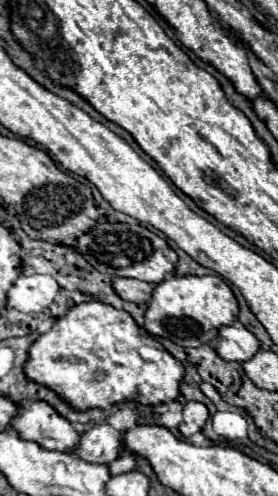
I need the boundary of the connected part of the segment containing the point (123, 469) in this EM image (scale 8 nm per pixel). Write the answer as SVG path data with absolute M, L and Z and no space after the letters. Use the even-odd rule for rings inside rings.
M126 455L126 457L120 457L116 461L112 461L108 465L110 469L110 475L118 475L118 473L128 473L132 469L136 469L136 461L134 461L134 455Z

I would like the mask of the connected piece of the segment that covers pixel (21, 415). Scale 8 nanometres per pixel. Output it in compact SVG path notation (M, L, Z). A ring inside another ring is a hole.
M34 401L34 403L24 403L18 409L18 415L12 417L12 429L16 429L16 433L26 439L26 441L36 441L38 445L42 445L44 449L52 449L52 451L64 451L70 453L76 445L76 441L80 439L80 435L76 433L76 429L64 419L60 417L48 403L44 401Z

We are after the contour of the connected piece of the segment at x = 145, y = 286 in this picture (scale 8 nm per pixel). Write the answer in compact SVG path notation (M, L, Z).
M114 277L112 279L112 289L124 299L132 303L148 303L152 297L152 283L146 281L136 281L136 279L126 279L126 277Z

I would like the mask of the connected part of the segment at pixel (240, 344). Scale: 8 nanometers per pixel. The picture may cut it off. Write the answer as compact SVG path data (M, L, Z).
M226 325L218 333L216 353L224 361L248 361L260 349L260 341L246 327L230 327Z

